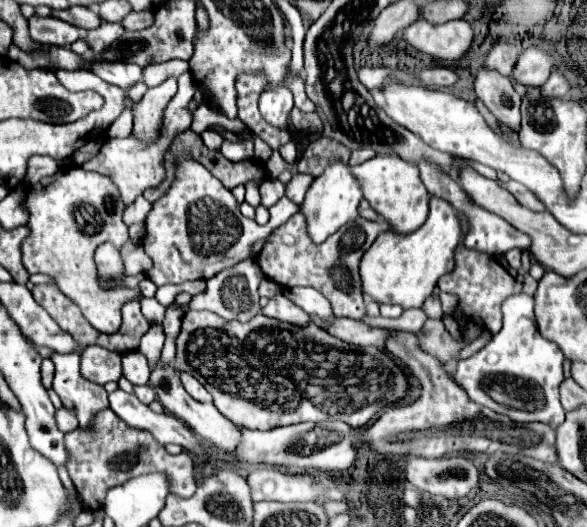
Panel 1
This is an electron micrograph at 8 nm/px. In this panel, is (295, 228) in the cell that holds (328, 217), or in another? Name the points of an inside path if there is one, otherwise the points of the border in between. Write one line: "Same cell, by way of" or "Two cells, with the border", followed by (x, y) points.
Two cells, with the border (300, 211), (304, 215), (305, 223), (307, 224), (308, 236), (316, 244), (325, 242), (334, 232), (348, 224), (349, 221), (355, 220), (359, 215)

